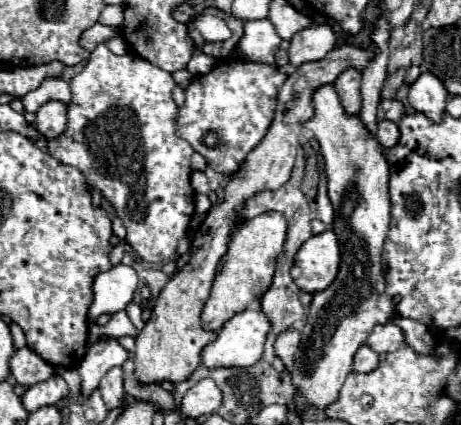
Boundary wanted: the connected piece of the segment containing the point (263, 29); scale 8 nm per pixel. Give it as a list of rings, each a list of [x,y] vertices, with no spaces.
[[[250,20],[244,24],[244,36],[238,44],[246,60],[258,64],[274,64],[274,54],[280,48],[278,38],[270,20]]]

